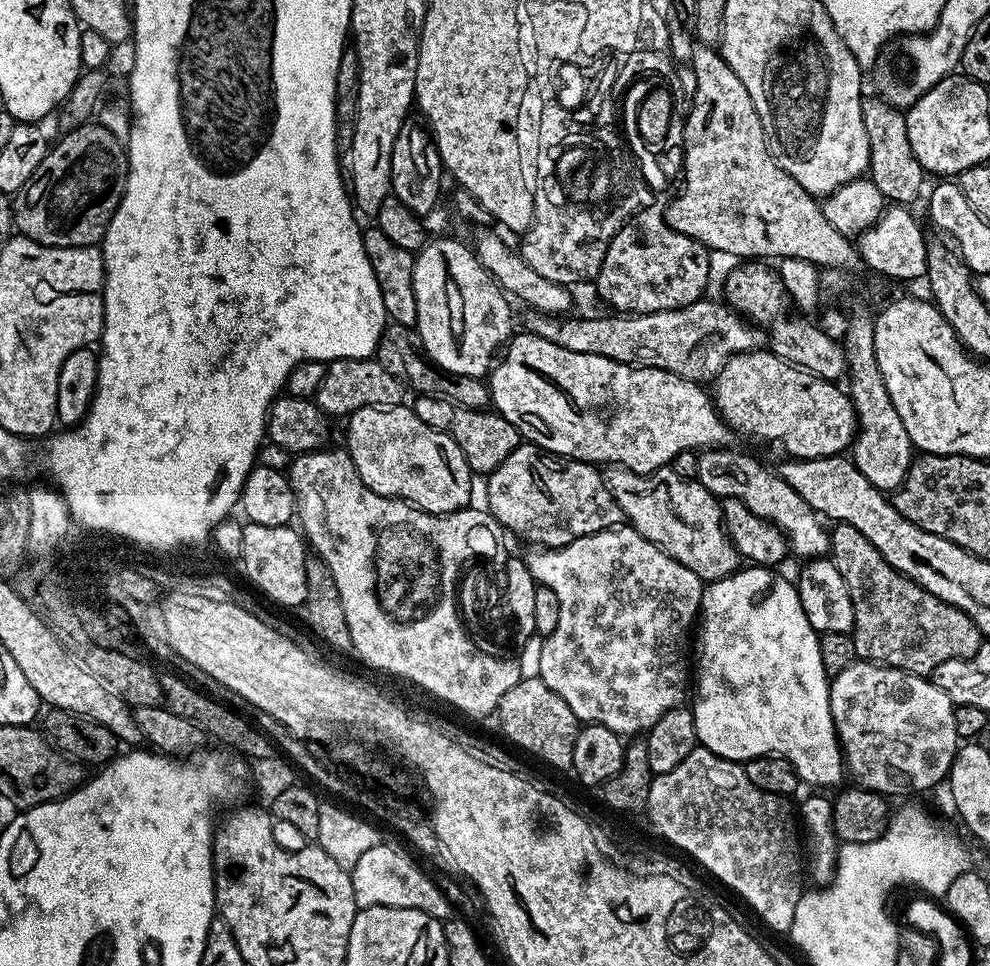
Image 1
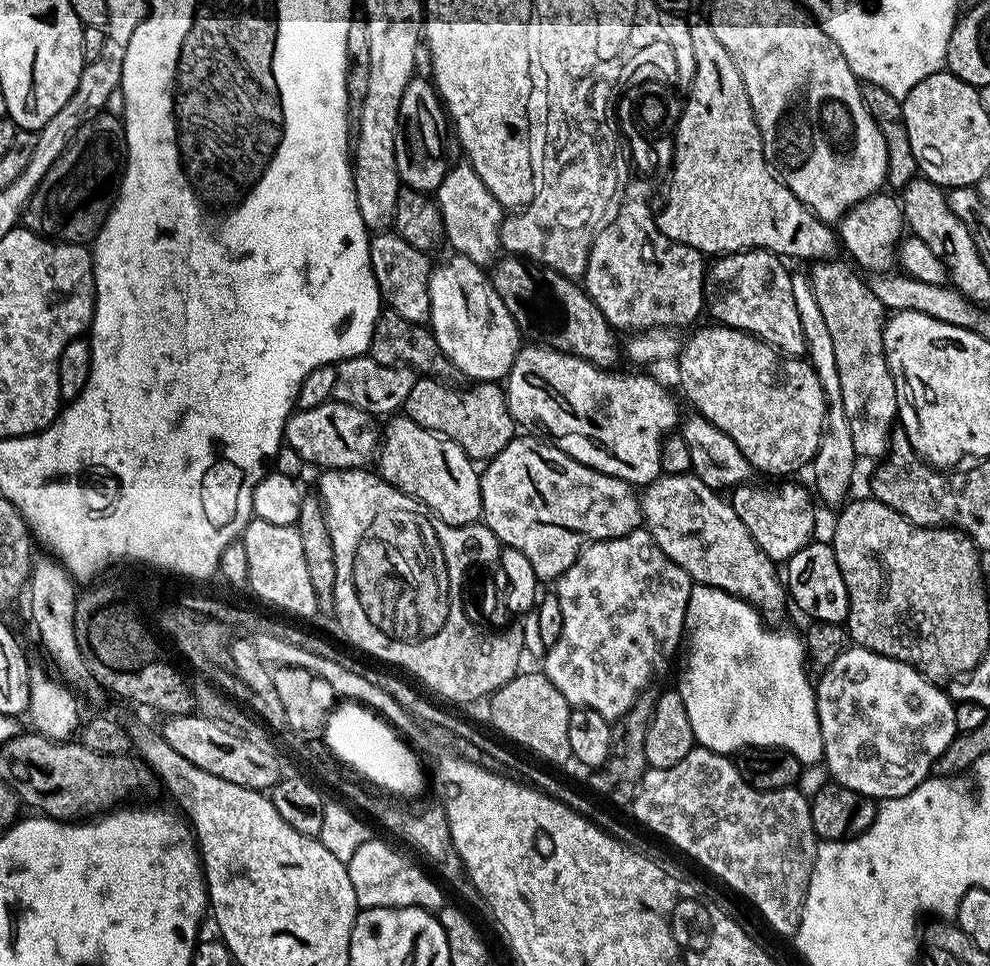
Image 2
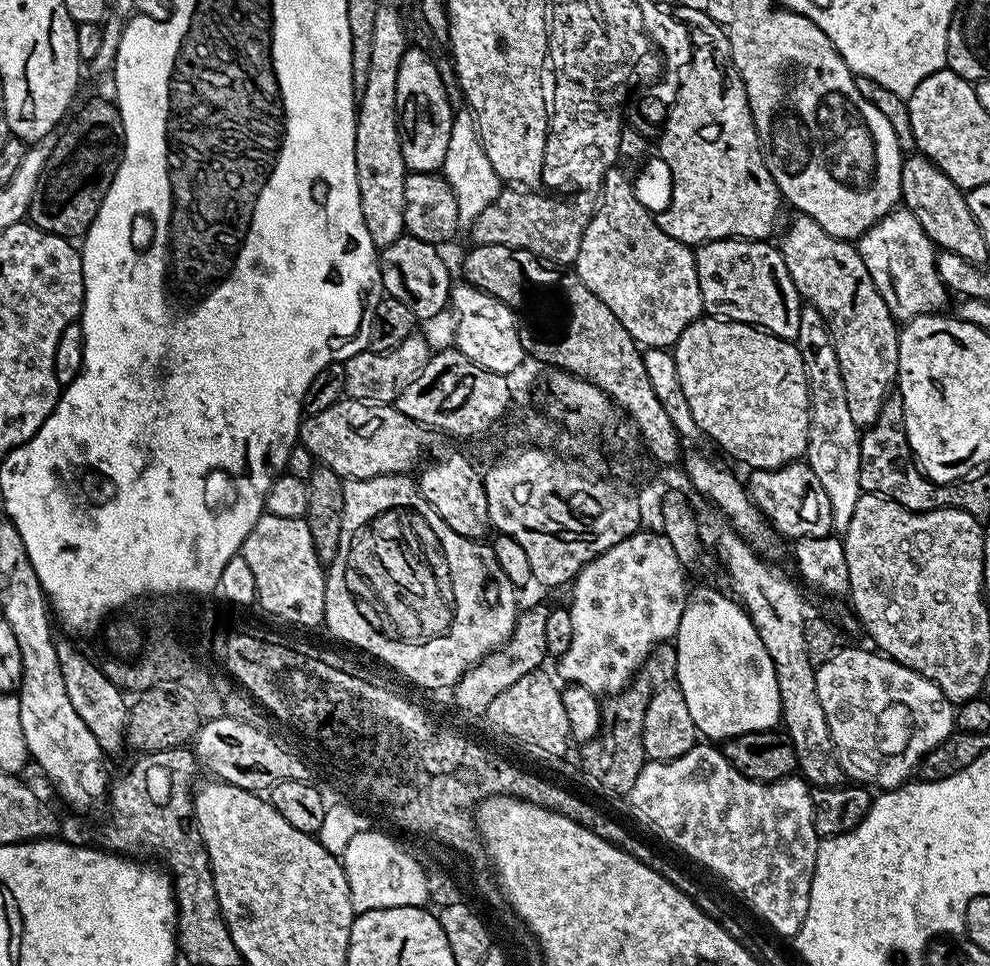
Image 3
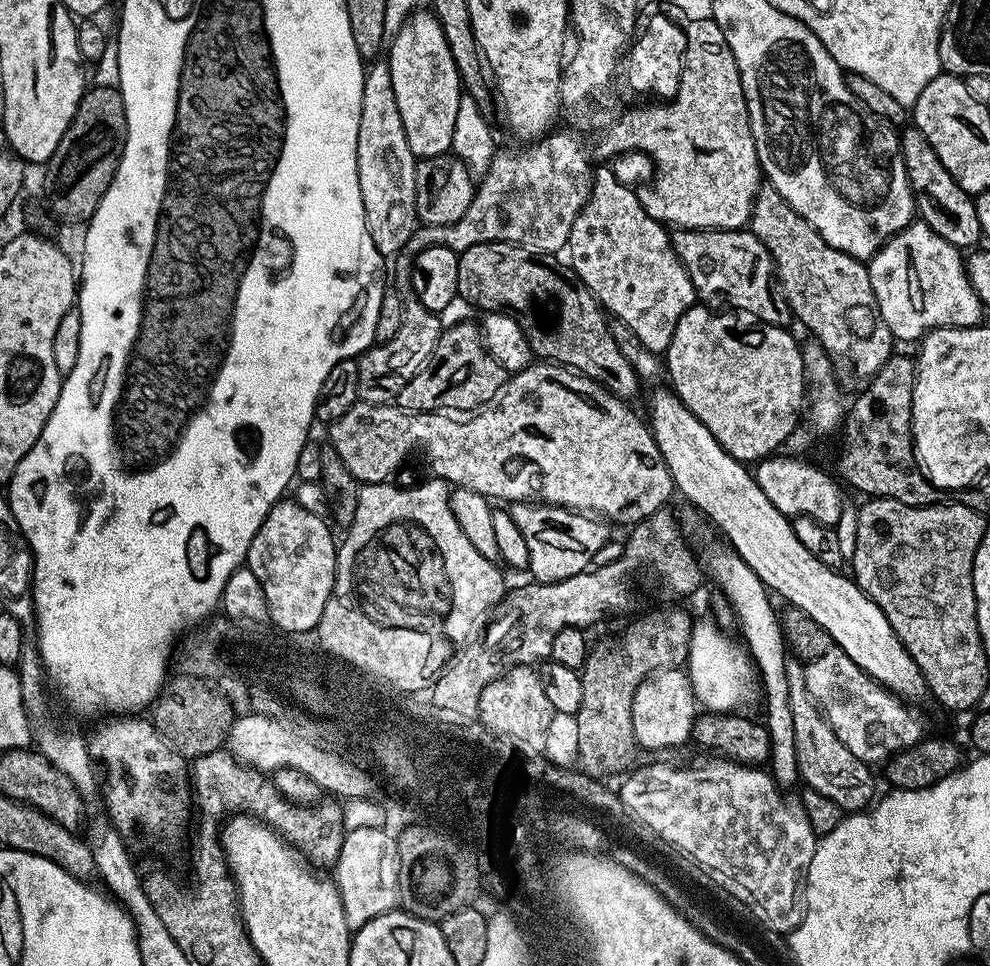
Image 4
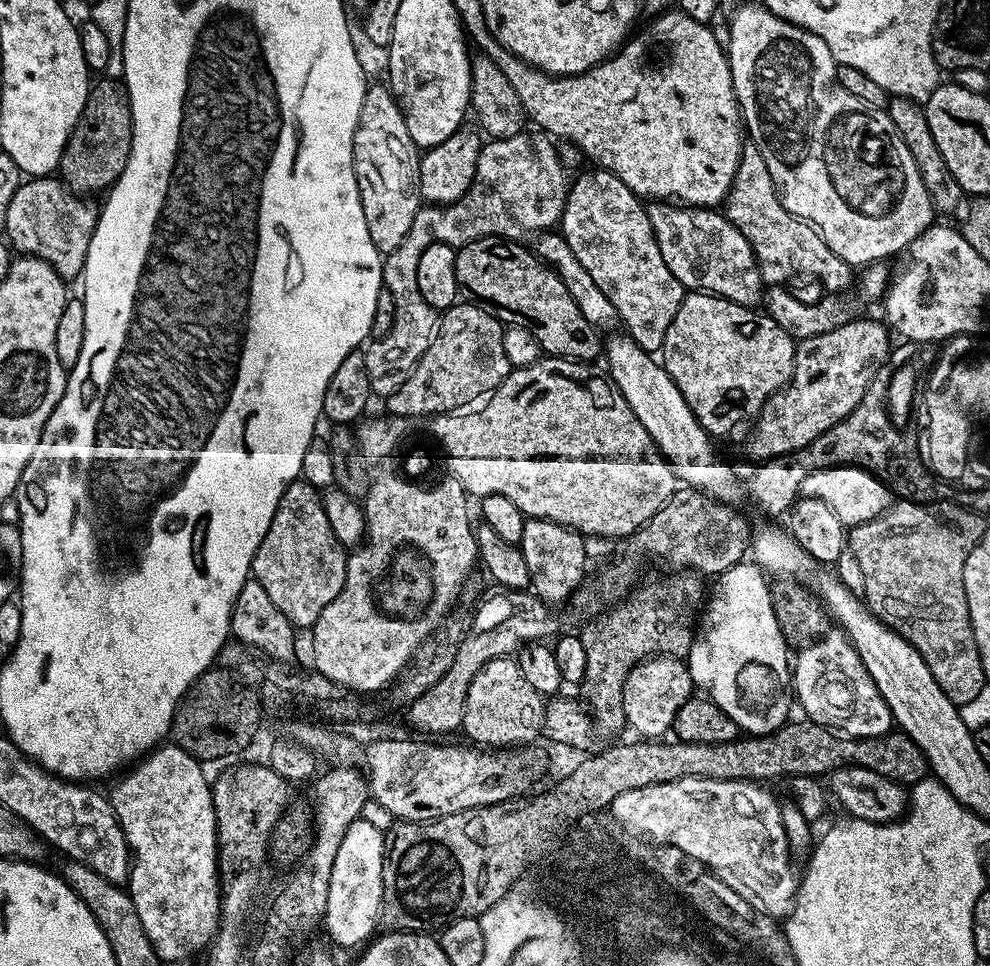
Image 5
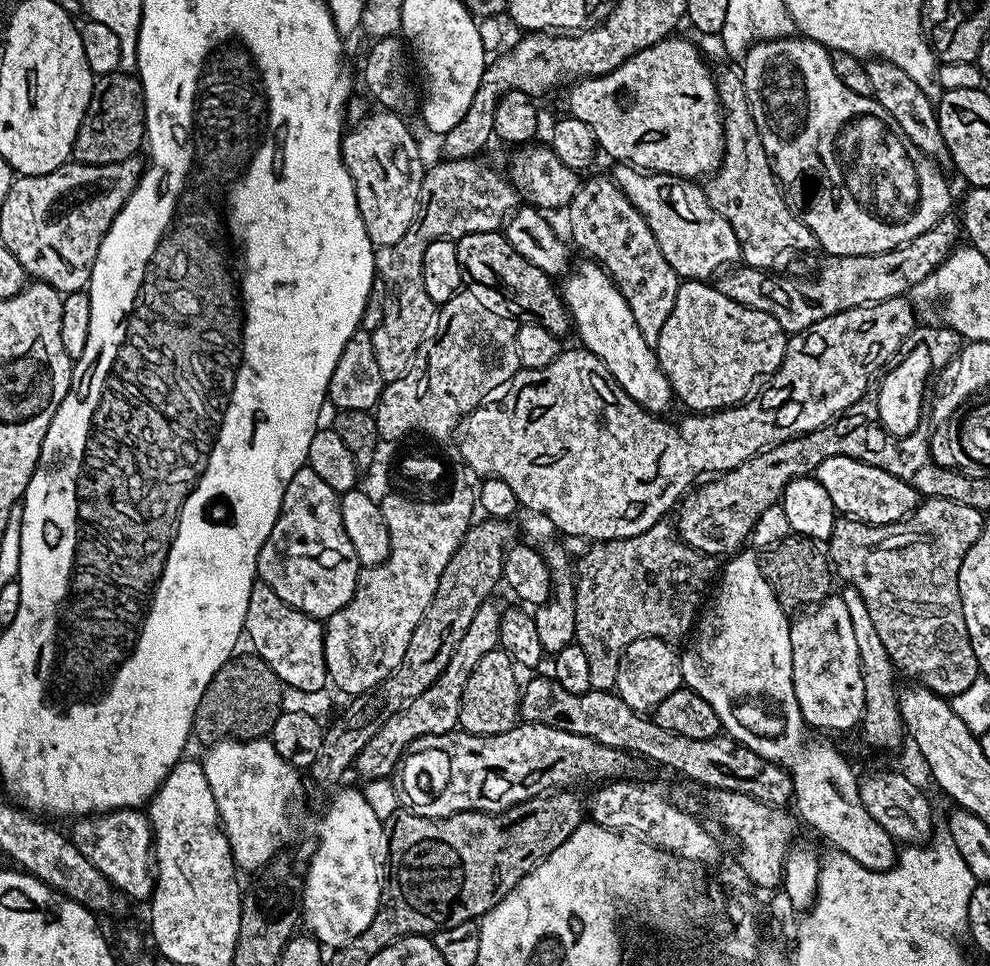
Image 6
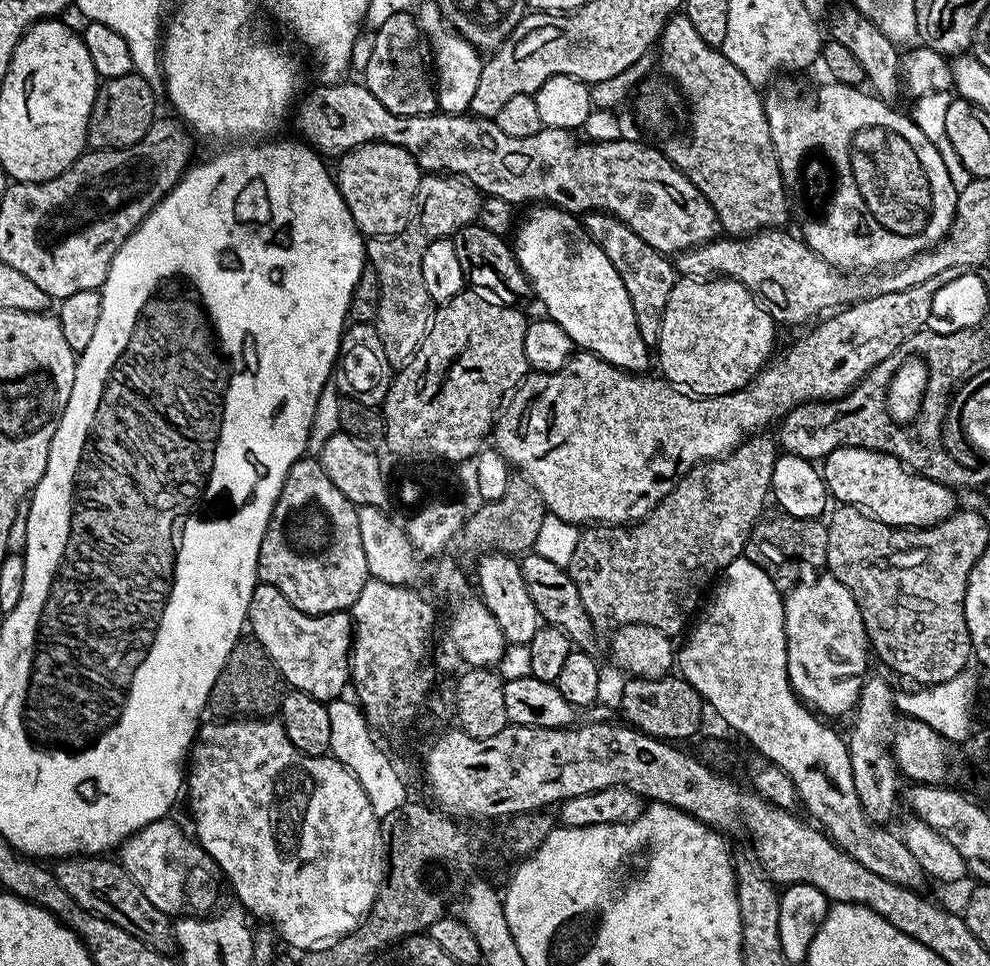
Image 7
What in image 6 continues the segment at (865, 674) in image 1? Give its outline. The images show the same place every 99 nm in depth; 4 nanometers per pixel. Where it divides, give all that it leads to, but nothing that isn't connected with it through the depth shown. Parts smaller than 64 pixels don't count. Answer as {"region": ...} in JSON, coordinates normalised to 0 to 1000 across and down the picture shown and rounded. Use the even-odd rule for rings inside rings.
{"region":[[[837,615],[819,631],[799,643],[798,673],[800,674],[800,705],[802,718],[806,723],[808,738],[817,755],[833,754],[836,758],[853,758],[856,754],[864,755],[873,744],[873,711],[867,665],[863,660],[863,647],[859,644],[859,631],[855,631],[852,616]]]}

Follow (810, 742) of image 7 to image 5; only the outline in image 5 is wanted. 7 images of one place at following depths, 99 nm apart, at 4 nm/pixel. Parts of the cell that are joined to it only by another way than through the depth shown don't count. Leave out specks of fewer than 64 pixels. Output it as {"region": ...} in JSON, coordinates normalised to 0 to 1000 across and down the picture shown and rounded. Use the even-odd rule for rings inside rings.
{"region":[[[748,582],[737,586],[737,590],[727,593],[726,596],[722,597],[720,607],[717,609],[717,616],[714,618],[713,624],[710,626],[709,633],[705,639],[705,649],[701,655],[701,661],[695,678],[693,680],[693,686],[697,694],[697,702],[699,703],[700,709],[708,717],[713,718],[714,724],[719,725],[729,735],[733,735],[733,739],[739,744],[748,756],[748,759],[755,760],[756,762],[778,762],[780,759],[791,754],[793,749],[797,748],[798,741],[796,736],[799,735],[800,729],[802,733],[802,720],[798,715],[800,712],[800,696],[798,695],[798,668],[792,663],[790,652],[786,648],[786,640],[782,640],[782,627],[780,626],[780,610],[777,601],[774,599],[773,593],[770,591],[767,584],[763,582]]]}

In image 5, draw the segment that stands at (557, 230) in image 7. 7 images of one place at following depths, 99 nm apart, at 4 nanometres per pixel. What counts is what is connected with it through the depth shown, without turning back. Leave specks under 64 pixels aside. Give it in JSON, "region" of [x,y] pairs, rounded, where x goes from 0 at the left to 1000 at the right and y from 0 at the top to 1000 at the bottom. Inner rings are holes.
{"region":[[[633,346],[615,347],[612,352],[612,369],[613,364],[613,384],[618,396],[624,400],[636,424],[640,424],[640,433],[653,441],[653,449],[657,449],[663,465],[679,481],[684,498],[697,505],[706,505],[720,517],[741,518],[747,501],[738,482],[730,480],[723,473],[723,464],[719,461],[722,459],[707,440],[705,433],[701,433],[693,412],[689,412],[685,400],[681,400],[670,376],[660,365],[648,362],[648,358],[641,356]]]}

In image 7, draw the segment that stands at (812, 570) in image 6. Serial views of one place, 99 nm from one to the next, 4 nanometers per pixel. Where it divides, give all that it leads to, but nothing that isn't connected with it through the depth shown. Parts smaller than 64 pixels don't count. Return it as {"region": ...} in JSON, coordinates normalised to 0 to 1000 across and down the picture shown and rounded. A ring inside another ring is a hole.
{"region":[[[791,532],[783,533],[777,538],[772,536],[760,543],[760,552],[756,555],[751,575],[758,582],[762,582],[762,586],[774,590],[785,609],[796,611],[809,599],[808,591],[812,584],[816,588],[828,589],[835,585],[836,545],[831,537],[815,538]]]}

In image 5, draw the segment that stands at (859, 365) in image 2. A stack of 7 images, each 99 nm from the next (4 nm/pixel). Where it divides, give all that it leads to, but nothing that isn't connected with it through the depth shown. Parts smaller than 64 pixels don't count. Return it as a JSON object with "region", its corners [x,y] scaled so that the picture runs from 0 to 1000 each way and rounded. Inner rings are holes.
{"region":[[[759,147],[748,152],[745,176],[733,208],[733,223],[736,230],[754,246],[754,251],[758,251],[768,275],[768,285],[777,295],[795,295],[795,290],[804,281],[808,281],[817,282],[822,289],[829,290],[840,304],[848,304],[857,300],[853,298],[862,297],[862,274],[846,267],[846,263],[842,263],[842,259],[834,255],[834,251],[820,233],[794,217],[794,213],[788,208],[784,192],[780,188],[778,176],[774,173],[774,164],[770,164],[770,159]]]}

